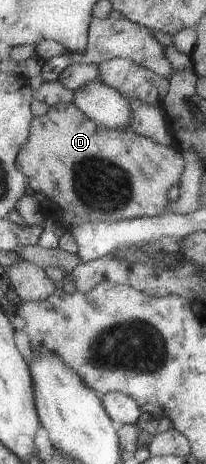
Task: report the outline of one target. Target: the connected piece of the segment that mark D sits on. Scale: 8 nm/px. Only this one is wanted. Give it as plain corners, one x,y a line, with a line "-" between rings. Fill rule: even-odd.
74,102
57,103
49,107
44,117
35,117
31,137
18,158
19,169
28,177
30,193
43,195
50,203
58,205
64,223
106,222
128,220
164,213
168,202
168,189
181,184
185,169
183,153
177,145
164,146
137,135
130,128
102,127

